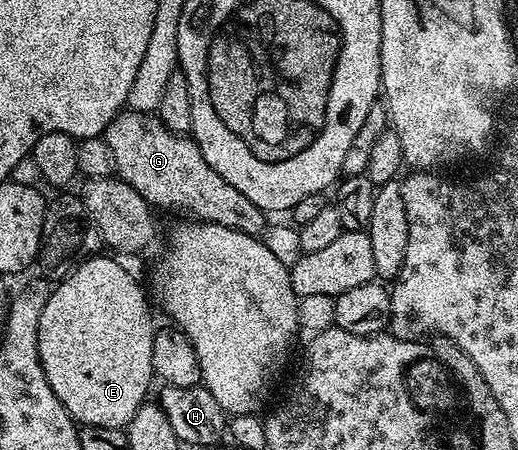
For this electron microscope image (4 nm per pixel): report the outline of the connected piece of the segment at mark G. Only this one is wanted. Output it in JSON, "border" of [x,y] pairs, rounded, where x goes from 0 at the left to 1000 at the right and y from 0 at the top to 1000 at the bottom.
{"border":[[[245,238],[222,256],[216,273],[208,273],[201,302],[208,336],[216,336],[226,391],[255,413],[299,467],[338,464],[351,473],[344,478],[357,478],[384,496],[448,504],[488,527],[498,527],[515,507],[517,482],[510,467],[463,433],[463,424],[456,424],[456,416],[432,398],[432,389],[417,389],[417,380],[402,371],[402,353],[394,353],[373,302],[324,291],[324,282],[317,282],[313,267],[297,251],[264,251]]]}

